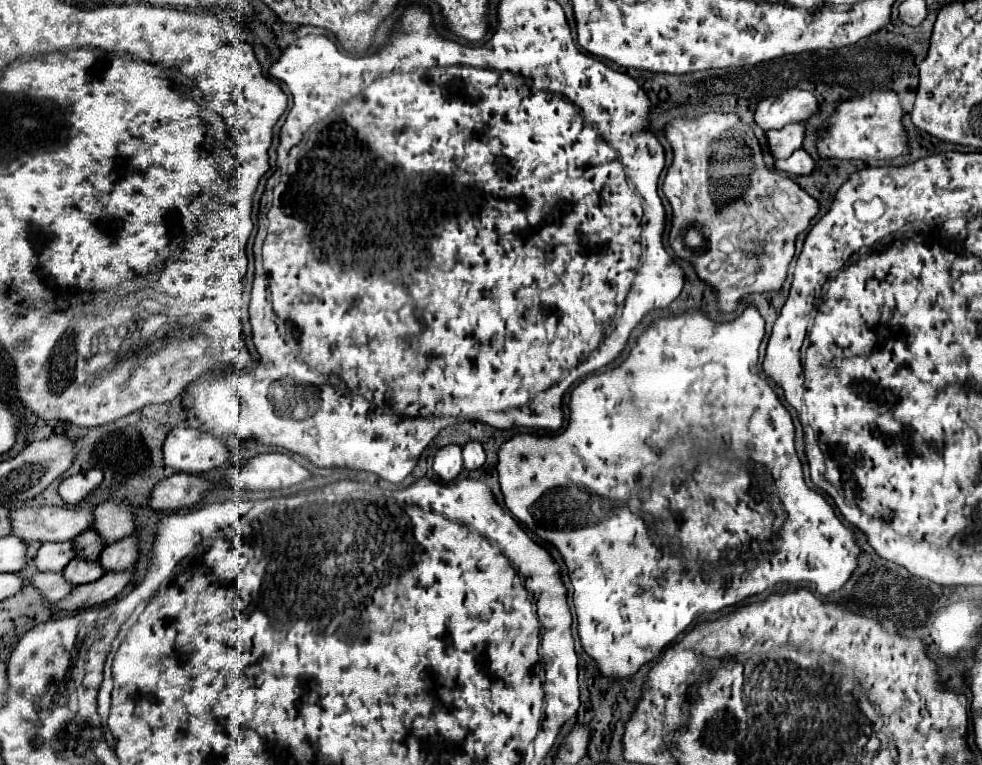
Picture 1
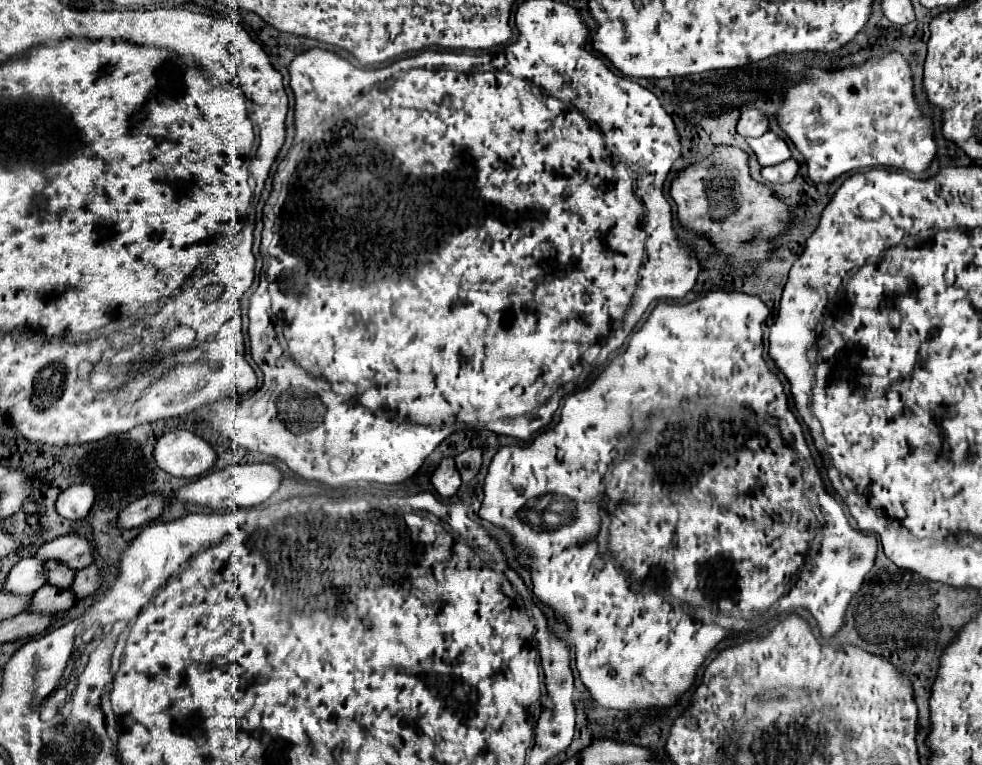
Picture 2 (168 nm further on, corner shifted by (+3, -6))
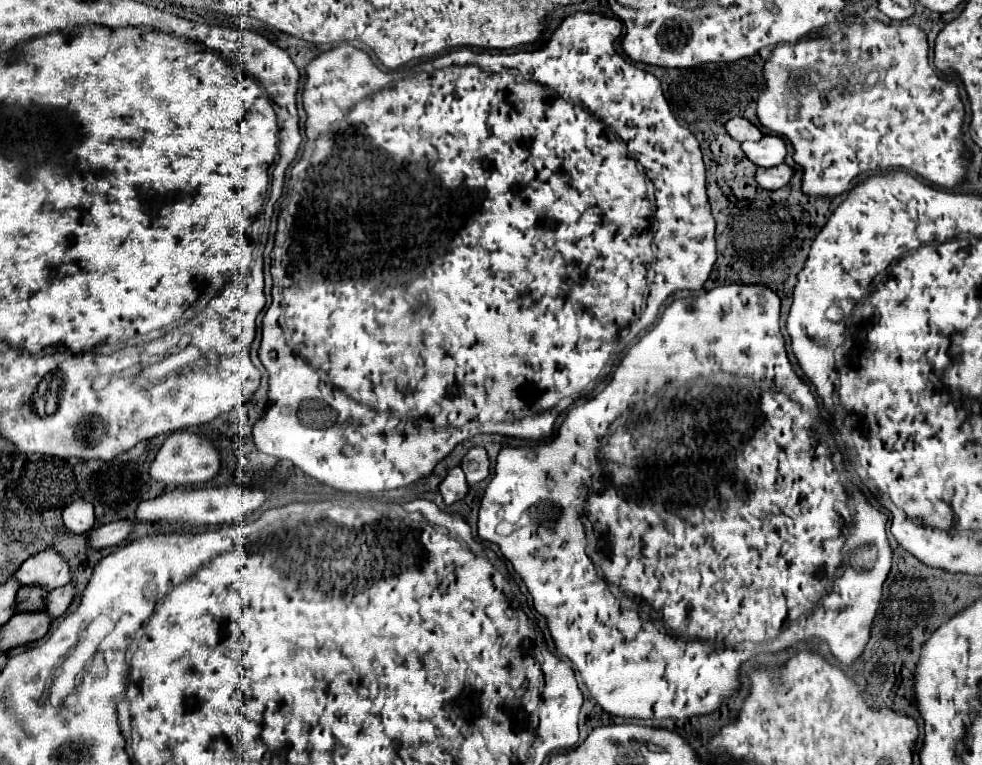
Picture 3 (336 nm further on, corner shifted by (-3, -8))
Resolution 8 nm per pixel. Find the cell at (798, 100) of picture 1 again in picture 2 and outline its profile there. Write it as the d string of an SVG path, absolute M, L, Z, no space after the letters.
M757 109L745 111L737 121L737 133L743 137L761 137L767 129L767 117Z

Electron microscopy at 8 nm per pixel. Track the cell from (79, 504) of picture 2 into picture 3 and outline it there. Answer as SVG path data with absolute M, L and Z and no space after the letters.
M77 499L73 501L71 505L67 505L63 509L63 521L65 521L65 527L71 531L71 533L87 533L93 529L95 525L95 515L93 515L93 505L85 499Z

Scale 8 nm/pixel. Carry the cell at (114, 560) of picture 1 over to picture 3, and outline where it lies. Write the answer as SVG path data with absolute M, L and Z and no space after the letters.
M67 583L67 585L59 587L59 589L53 589L47 595L47 607L45 607L45 611L51 617L61 617L69 609L69 605L73 603L75 593L77 593L77 589L75 589L73 583Z

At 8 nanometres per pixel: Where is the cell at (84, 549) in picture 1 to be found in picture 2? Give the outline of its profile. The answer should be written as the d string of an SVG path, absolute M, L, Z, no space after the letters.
M45 563L43 573L47 583L57 589L69 589L69 583L75 575L75 571L69 571L69 567L57 567L57 563Z

